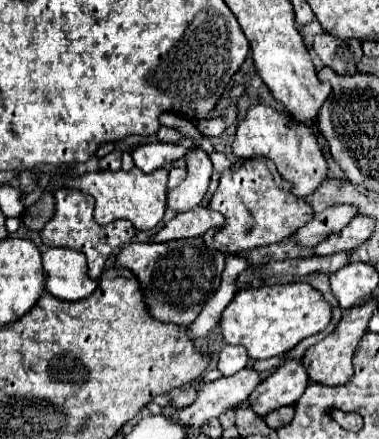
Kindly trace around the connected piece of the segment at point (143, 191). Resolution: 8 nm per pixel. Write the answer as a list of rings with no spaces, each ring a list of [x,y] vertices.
[[[136,166],[128,172],[116,170],[116,172],[90,172],[84,176],[78,176],[68,182],[70,188],[76,188],[80,192],[86,192],[94,196],[94,220],[100,226],[106,226],[114,220],[130,220],[136,230],[152,230],[164,216],[166,210],[166,182],[168,182],[168,170],[158,168],[152,174],[142,174]]]

